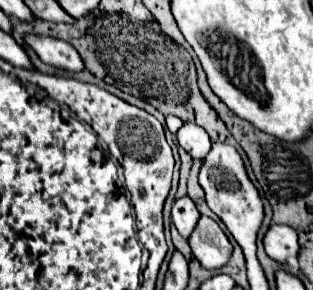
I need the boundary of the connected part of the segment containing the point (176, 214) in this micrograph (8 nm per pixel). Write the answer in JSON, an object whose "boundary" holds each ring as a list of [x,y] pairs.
{"boundary":[[[189,196],[175,200],[171,214],[173,214],[173,224],[179,230],[179,234],[183,238],[189,238],[189,234],[193,232],[193,228],[197,226],[197,220],[199,220],[199,210],[193,204],[193,200]]]}

